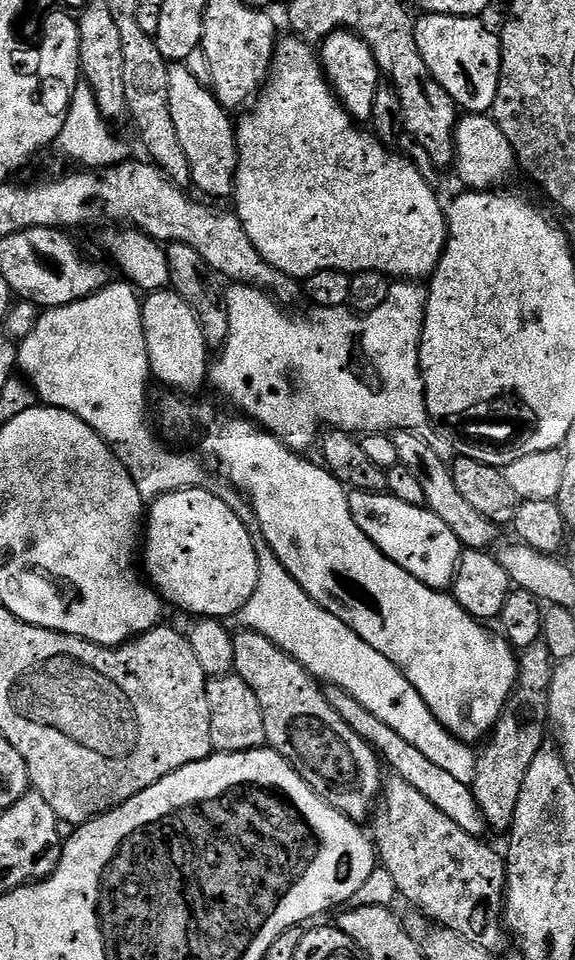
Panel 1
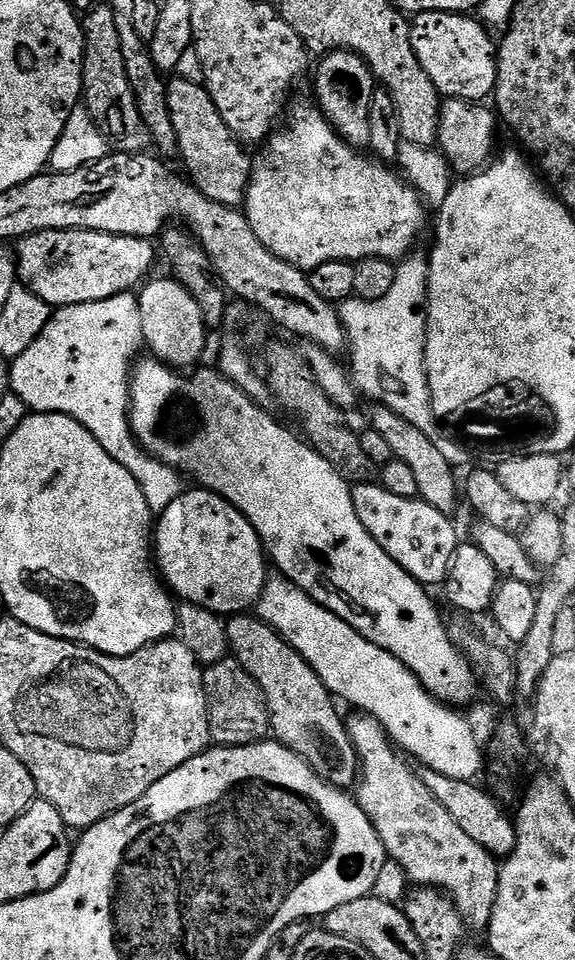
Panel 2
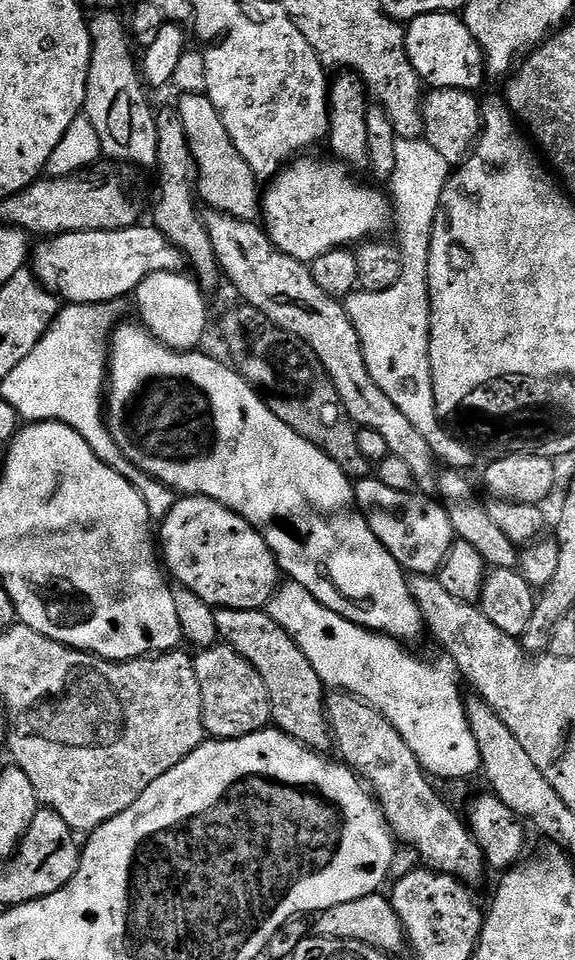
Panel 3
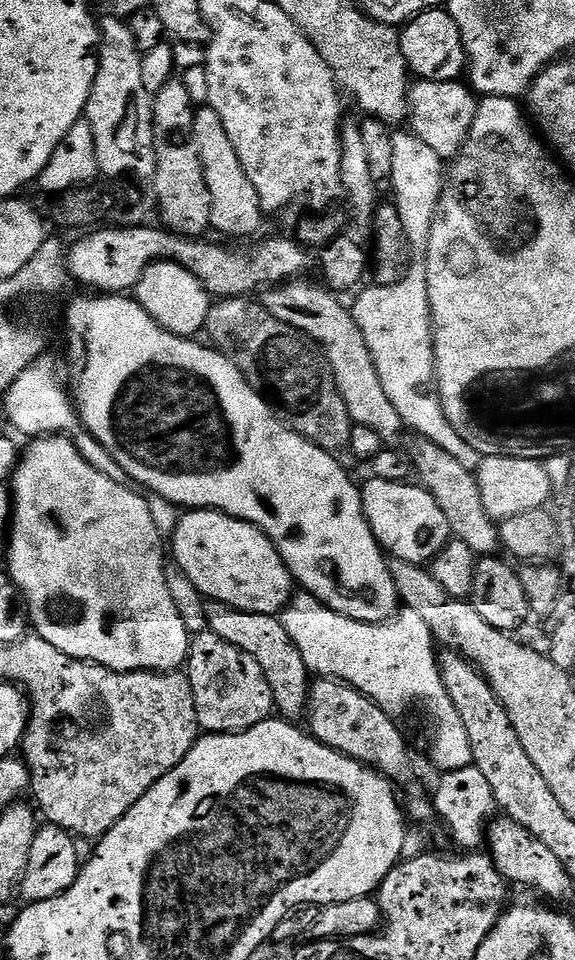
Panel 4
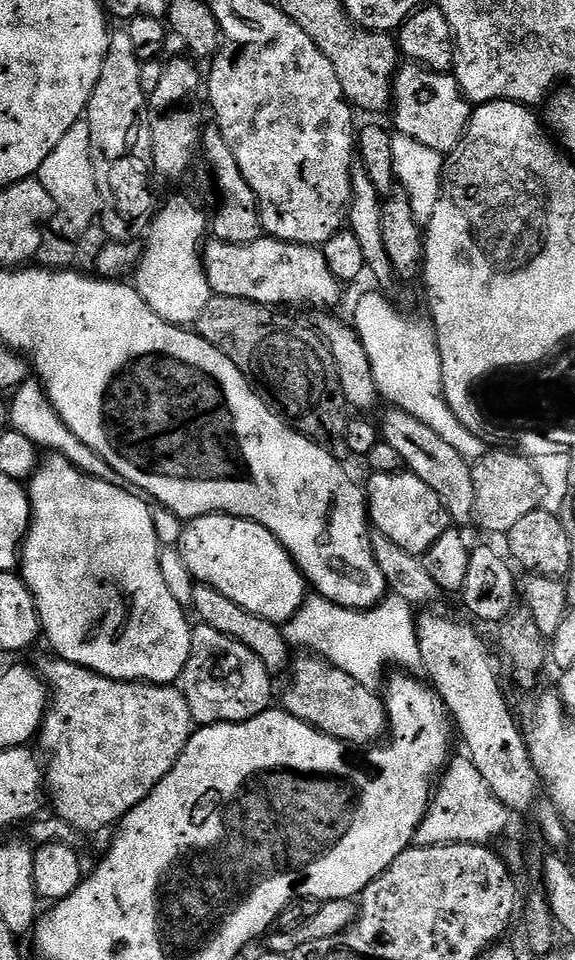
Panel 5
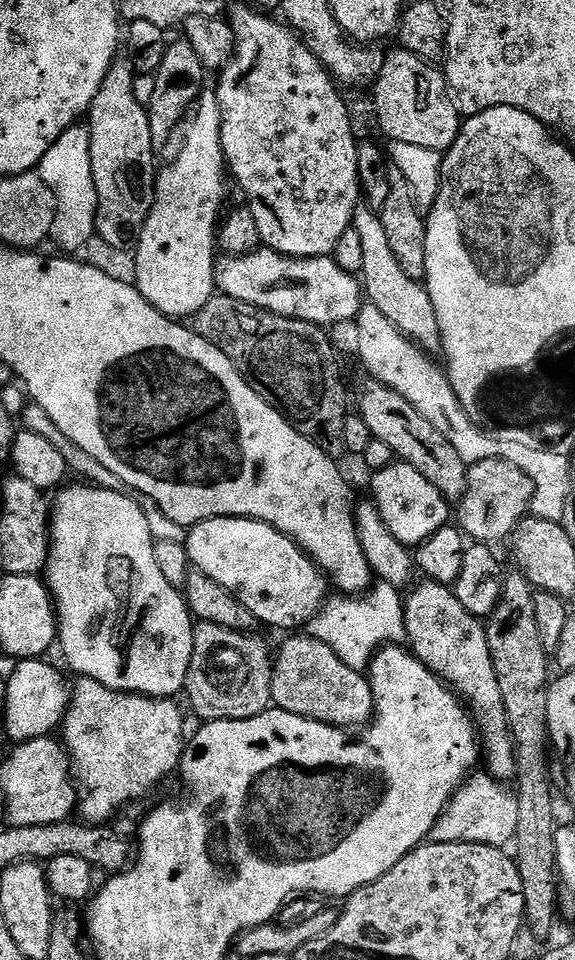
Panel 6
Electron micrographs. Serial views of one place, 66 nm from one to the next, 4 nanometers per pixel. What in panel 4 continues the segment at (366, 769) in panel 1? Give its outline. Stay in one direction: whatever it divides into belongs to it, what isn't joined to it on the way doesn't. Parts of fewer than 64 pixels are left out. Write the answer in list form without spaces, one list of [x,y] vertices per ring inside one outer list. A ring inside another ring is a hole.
[[[215,602],[206,603],[205,616],[208,619],[207,631],[218,634],[218,638],[238,646],[238,650],[250,654],[250,658],[254,658],[254,662],[258,662],[258,666],[262,666],[262,674],[266,674],[266,682],[270,682],[275,711],[289,722],[299,721],[299,716],[301,719],[308,711],[310,673],[302,654],[298,654],[298,646],[294,646],[294,638],[290,638],[290,634],[286,634],[286,626],[282,626],[279,616],[250,614],[249,612],[243,612],[237,608],[231,608],[225,604],[217,604]]]

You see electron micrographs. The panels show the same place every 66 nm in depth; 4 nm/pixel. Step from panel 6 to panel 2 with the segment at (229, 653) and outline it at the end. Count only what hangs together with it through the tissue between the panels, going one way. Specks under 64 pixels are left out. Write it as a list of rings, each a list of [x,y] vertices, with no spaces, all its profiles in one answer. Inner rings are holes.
[[[234,658],[218,660],[204,668],[204,689],[208,703],[208,735],[213,745],[237,748],[258,744],[269,735],[266,698],[258,682],[254,682]]]

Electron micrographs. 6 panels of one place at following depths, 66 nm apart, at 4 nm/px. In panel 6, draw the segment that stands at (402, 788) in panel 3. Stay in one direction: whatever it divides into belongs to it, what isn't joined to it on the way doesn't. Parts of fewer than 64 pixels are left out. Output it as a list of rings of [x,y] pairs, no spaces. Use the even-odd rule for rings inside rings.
[[[292,634],[289,636],[292,637],[277,652],[276,649],[274,652],[274,663],[272,666],[272,704],[277,708],[281,708],[284,712],[289,712],[295,716],[301,716],[307,720],[317,720],[323,724],[333,724],[336,728],[343,728],[345,730],[353,730],[352,728],[356,727],[359,729],[361,726],[367,725],[371,721],[374,711],[372,687],[370,686],[367,675],[364,672],[359,672],[350,666],[346,666],[346,662],[342,662],[342,658],[338,658],[338,654],[334,654],[334,650],[330,650],[330,646],[326,646],[326,642],[318,642],[316,638],[307,634]]]

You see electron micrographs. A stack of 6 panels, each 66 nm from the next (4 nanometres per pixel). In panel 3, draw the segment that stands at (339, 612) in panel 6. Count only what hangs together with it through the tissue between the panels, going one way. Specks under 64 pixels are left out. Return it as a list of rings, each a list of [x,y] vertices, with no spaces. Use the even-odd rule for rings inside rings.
[[[281,583],[266,610],[270,618],[274,618],[274,622],[278,622],[278,626],[290,634],[290,638],[294,638],[298,650],[306,654],[306,659],[310,661],[310,666],[314,666],[314,674],[318,674],[320,681],[329,689],[356,696],[378,710],[378,714],[382,714],[382,718],[386,718],[386,722],[390,722],[390,726],[402,734],[406,746],[414,750],[414,758],[418,758],[429,777],[437,781],[468,780],[475,772],[477,775],[481,771],[478,742],[474,742],[474,730],[470,730],[464,709],[466,700],[465,697],[460,697],[455,675],[447,676],[430,661],[419,660],[414,653],[404,649],[407,647],[401,641],[383,636],[380,632],[372,632],[334,614],[334,610],[324,608],[322,602],[318,602],[318,598],[314,598],[314,594],[310,594],[310,590],[301,584]]]

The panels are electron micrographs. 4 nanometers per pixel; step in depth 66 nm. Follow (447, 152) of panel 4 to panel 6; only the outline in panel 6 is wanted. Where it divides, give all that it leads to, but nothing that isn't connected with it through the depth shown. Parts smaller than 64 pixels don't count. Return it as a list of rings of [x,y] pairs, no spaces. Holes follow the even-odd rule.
[[[396,50],[393,56],[384,60],[384,65],[375,73],[376,89],[372,92],[372,104],[376,107],[376,120],[382,131],[388,135],[389,141],[407,142],[409,146],[426,146],[426,150],[434,150],[441,154],[448,151],[458,138],[462,117],[448,96],[448,83],[444,80],[443,71],[429,61],[422,60],[413,52]]]

